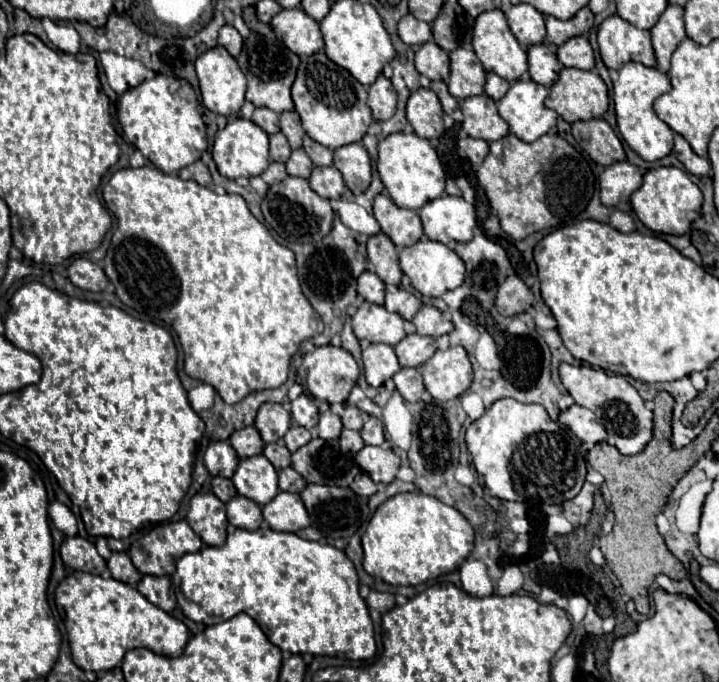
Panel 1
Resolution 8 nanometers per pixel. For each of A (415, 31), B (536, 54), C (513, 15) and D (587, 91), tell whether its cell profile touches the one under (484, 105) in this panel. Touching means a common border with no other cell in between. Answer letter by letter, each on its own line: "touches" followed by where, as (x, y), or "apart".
A: apart
B: apart
C: apart
D: apart

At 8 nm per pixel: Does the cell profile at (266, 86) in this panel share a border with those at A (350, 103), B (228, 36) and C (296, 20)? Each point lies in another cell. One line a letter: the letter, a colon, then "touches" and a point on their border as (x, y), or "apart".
A: touches (292, 84)
B: touches (240, 50)
C: touches (285, 45)

